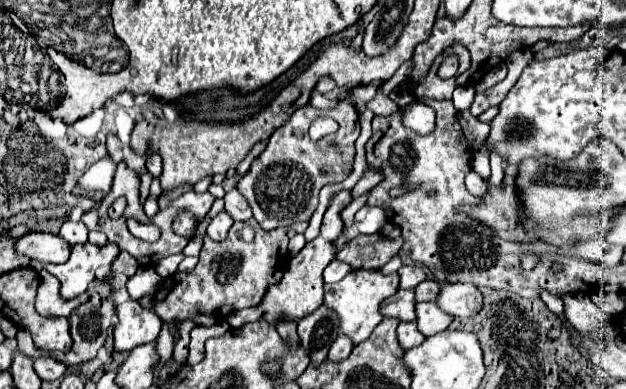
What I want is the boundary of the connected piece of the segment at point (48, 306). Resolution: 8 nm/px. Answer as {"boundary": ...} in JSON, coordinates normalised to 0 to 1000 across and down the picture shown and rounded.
{"boundary":[[[64,697],[64,738],[58,758],[58,799],[73,815],[109,815],[125,784],[131,784],[141,769],[137,753],[118,763],[118,769],[99,769],[96,763],[96,728],[73,702]]]}

